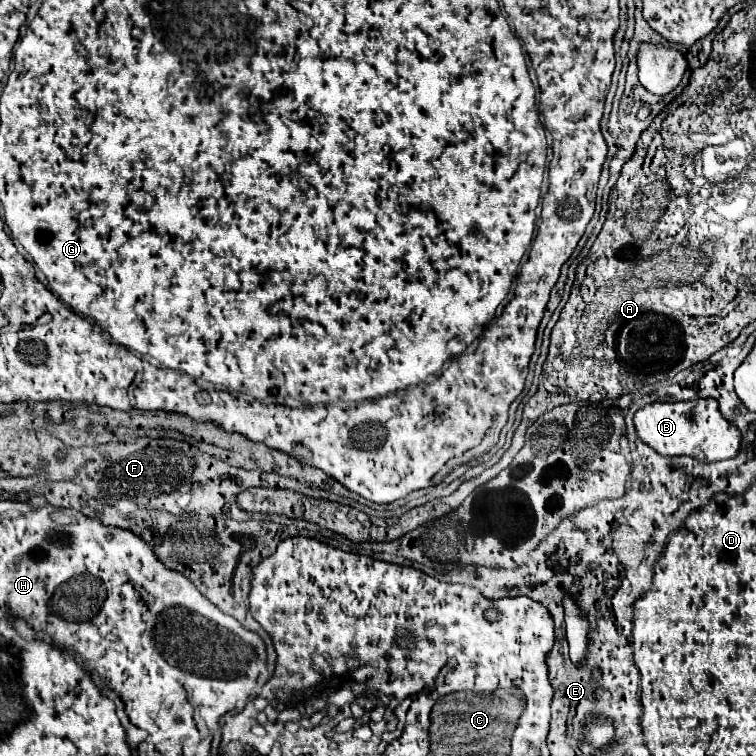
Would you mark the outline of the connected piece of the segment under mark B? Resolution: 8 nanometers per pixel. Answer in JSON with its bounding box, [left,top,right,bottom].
[633,397,741,463]

